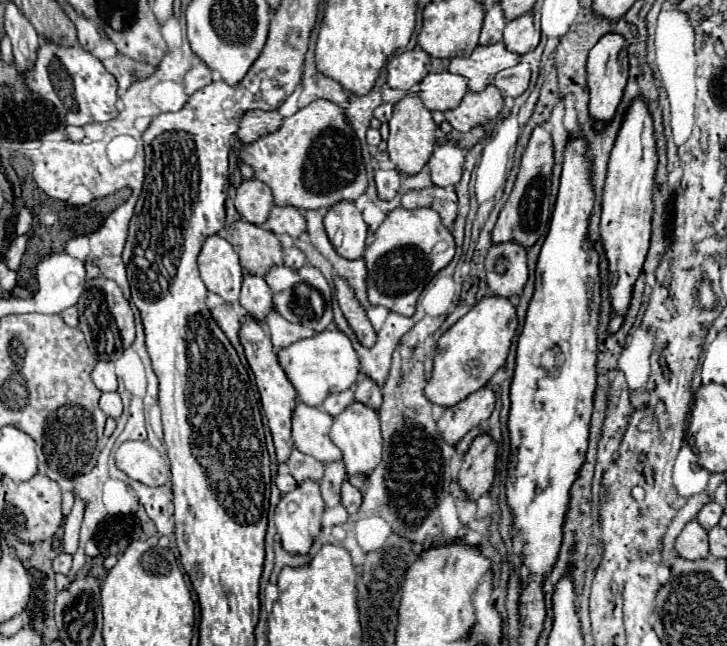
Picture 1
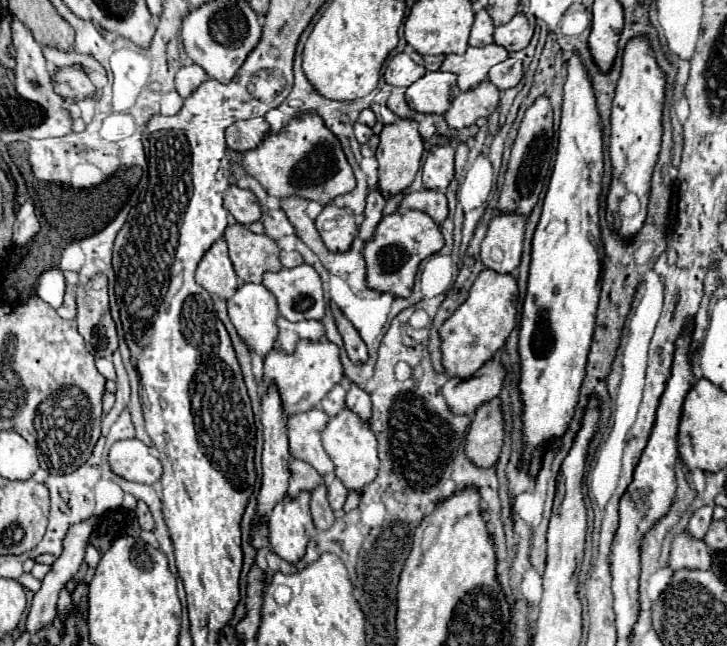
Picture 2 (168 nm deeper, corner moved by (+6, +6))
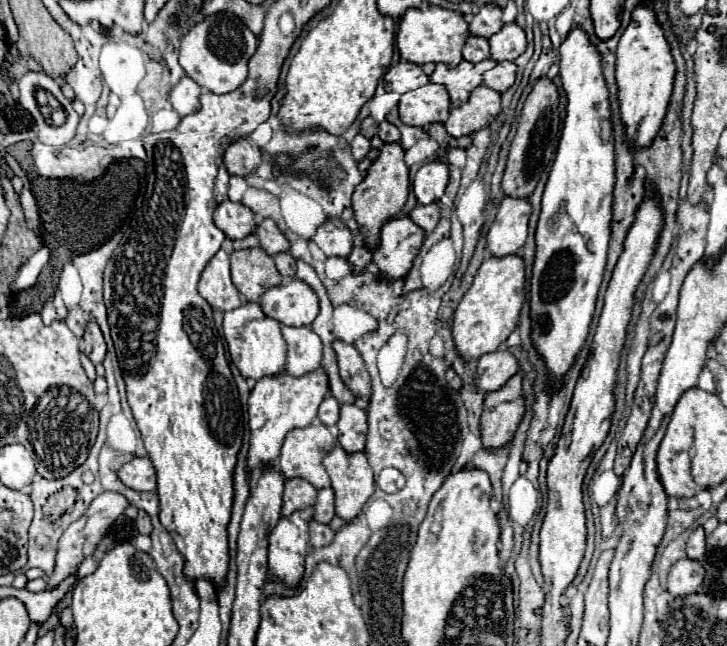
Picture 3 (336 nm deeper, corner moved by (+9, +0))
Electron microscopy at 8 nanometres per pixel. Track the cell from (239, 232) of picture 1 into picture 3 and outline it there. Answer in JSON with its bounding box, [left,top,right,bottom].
[231,246,281,302]

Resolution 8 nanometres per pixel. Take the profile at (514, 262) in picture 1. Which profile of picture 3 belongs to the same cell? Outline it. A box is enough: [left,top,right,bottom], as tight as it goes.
[487,196,531,258]

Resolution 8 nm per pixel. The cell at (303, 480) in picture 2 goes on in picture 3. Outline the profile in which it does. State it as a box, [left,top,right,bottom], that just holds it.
[283,478,317,516]

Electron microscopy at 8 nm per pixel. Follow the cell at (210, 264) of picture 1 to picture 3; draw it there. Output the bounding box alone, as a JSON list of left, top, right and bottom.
[199,250,241,310]

